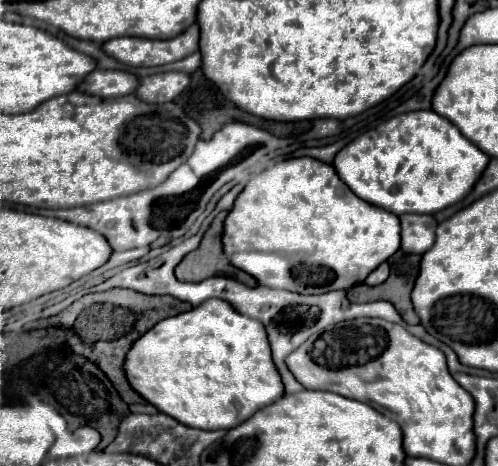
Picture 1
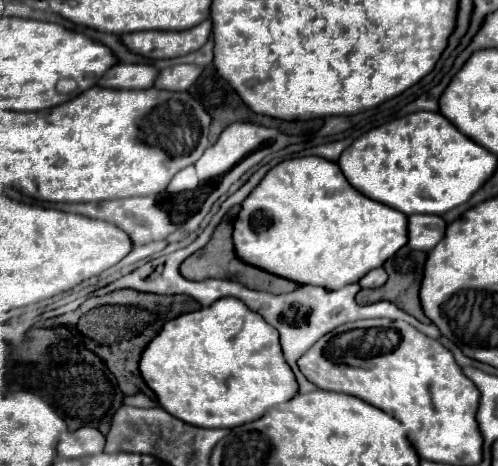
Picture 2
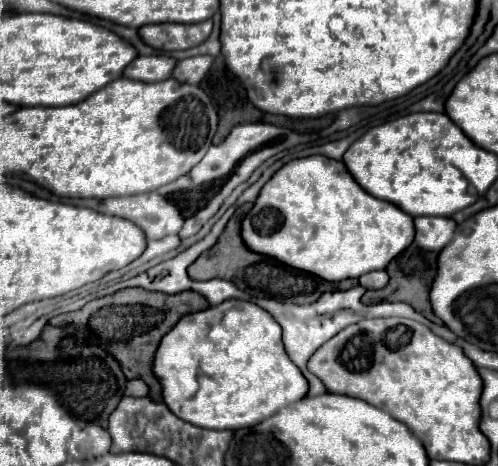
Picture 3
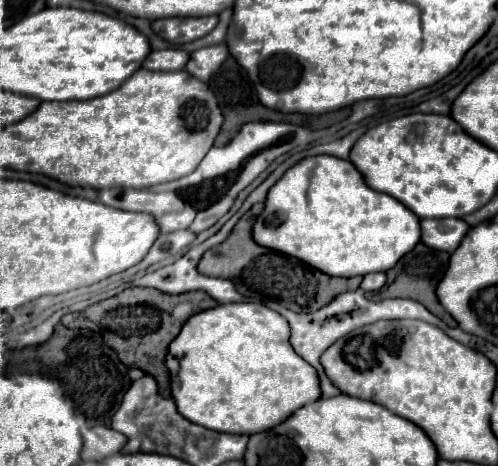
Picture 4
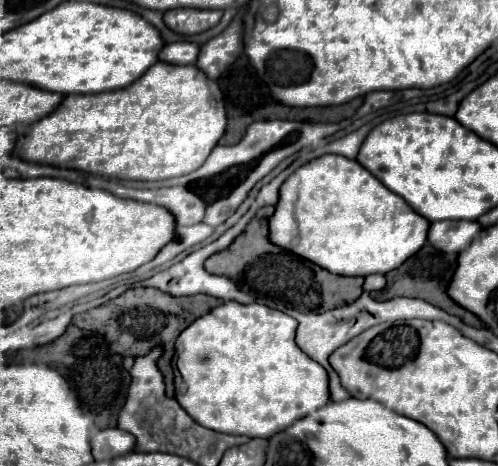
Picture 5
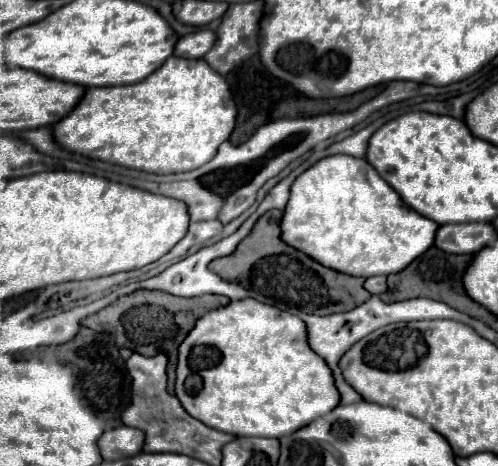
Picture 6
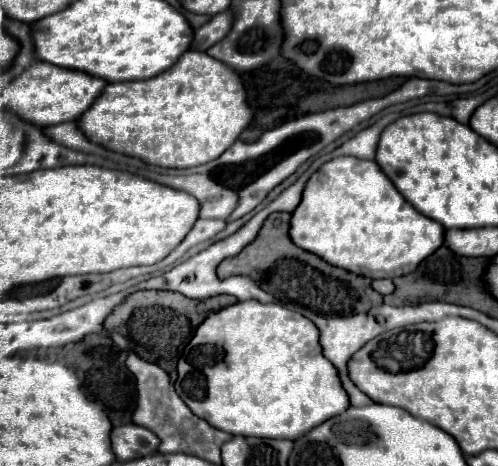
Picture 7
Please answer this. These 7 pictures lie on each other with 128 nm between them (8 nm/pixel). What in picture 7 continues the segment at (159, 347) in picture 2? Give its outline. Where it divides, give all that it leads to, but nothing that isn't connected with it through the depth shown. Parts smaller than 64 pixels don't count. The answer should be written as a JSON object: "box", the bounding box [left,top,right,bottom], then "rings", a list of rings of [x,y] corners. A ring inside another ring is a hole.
{"box":[174,300,350,440],"rings":[[[258,300],[236,302],[210,314],[196,330],[194,338],[184,348],[184,356],[178,360],[178,378],[174,384],[176,392],[198,418],[218,430],[240,436],[296,440],[304,436],[304,432],[310,432],[324,420],[330,420],[350,406],[338,370],[322,354],[318,336],[320,332],[312,320],[282,303],[263,304]],[[216,346],[226,352],[224,360],[218,364],[214,362]]]}

